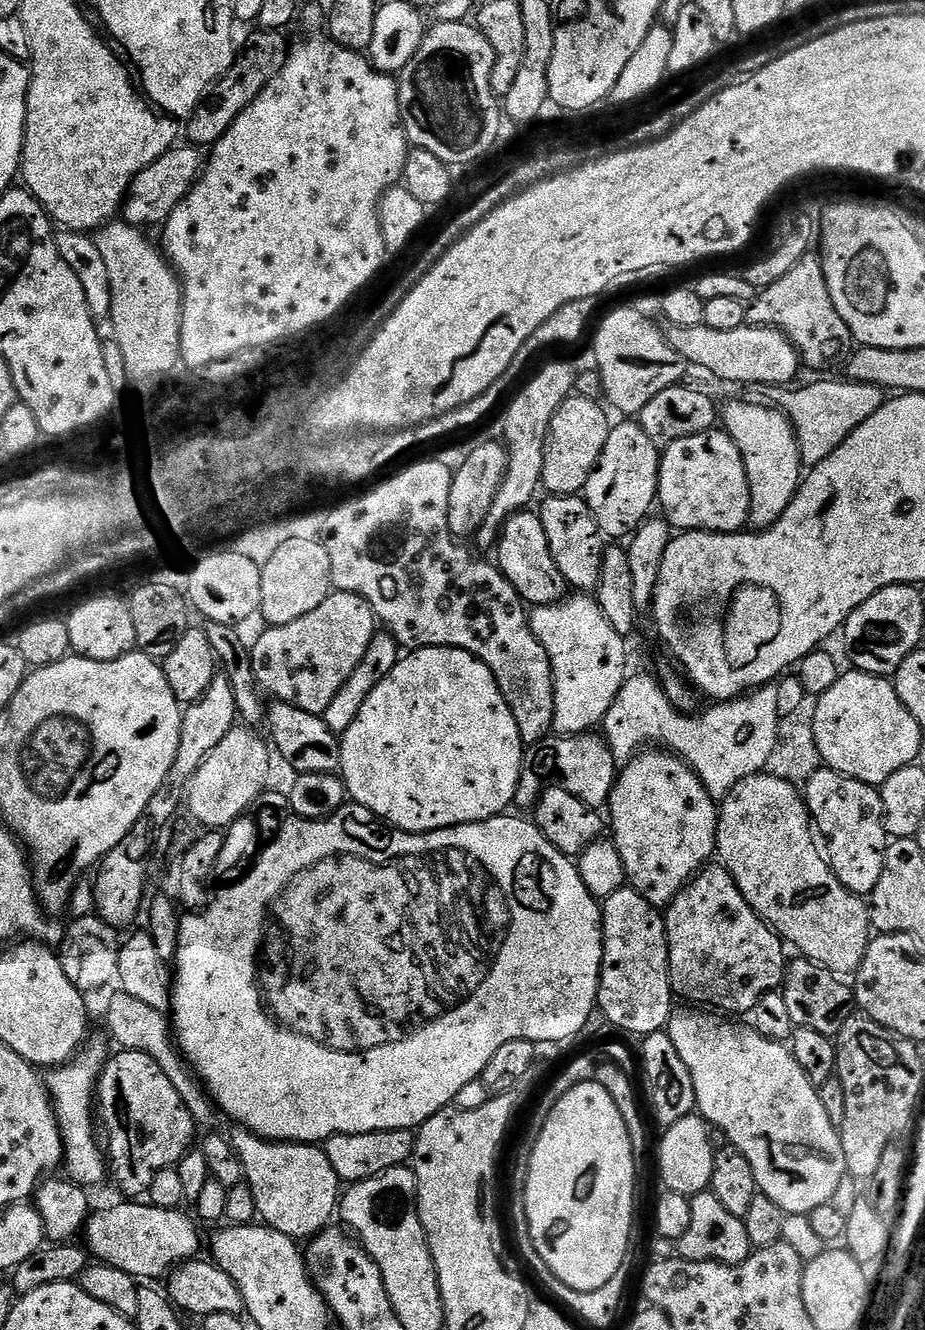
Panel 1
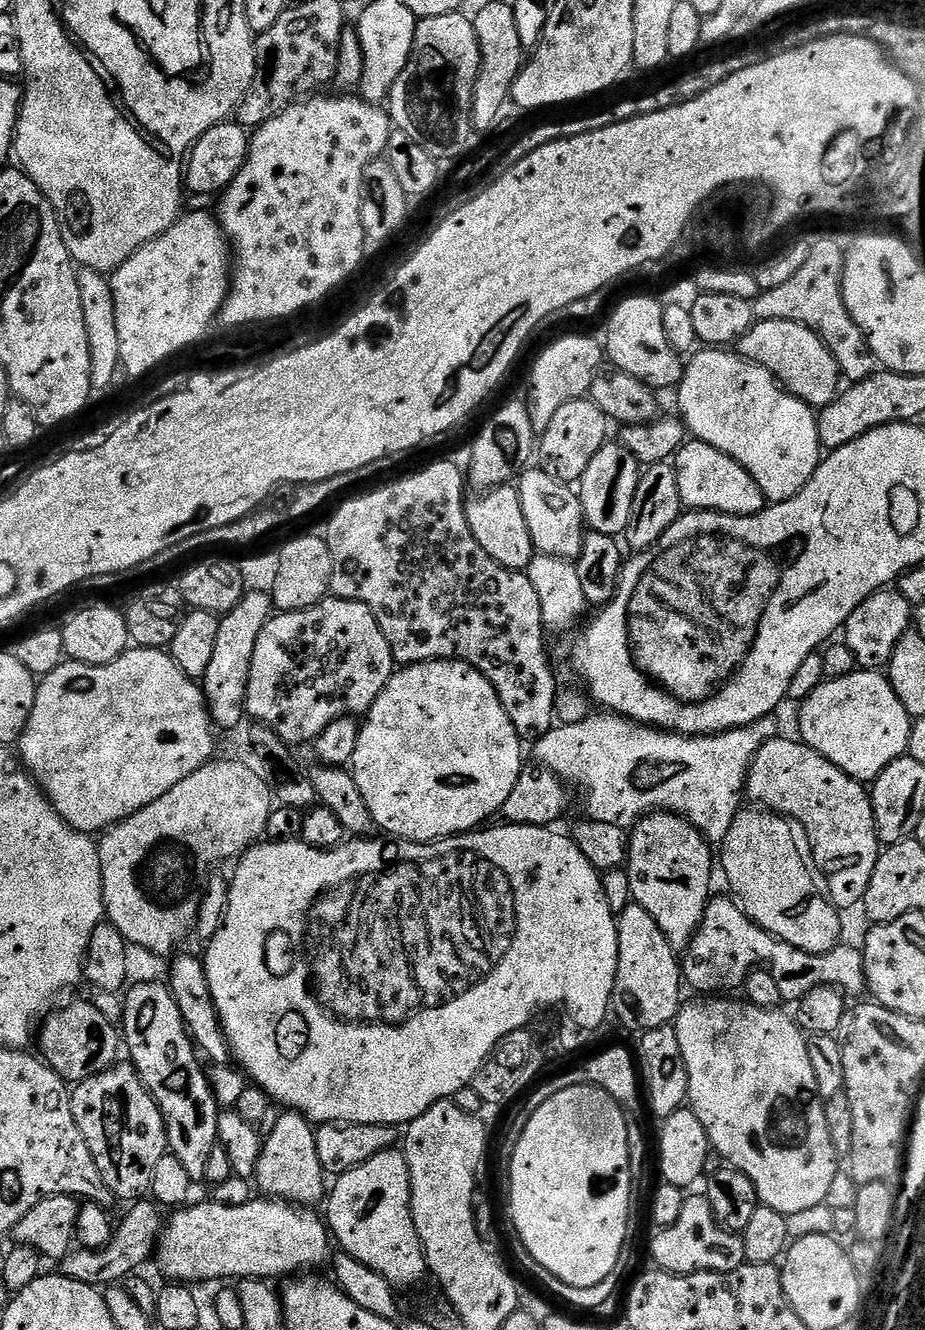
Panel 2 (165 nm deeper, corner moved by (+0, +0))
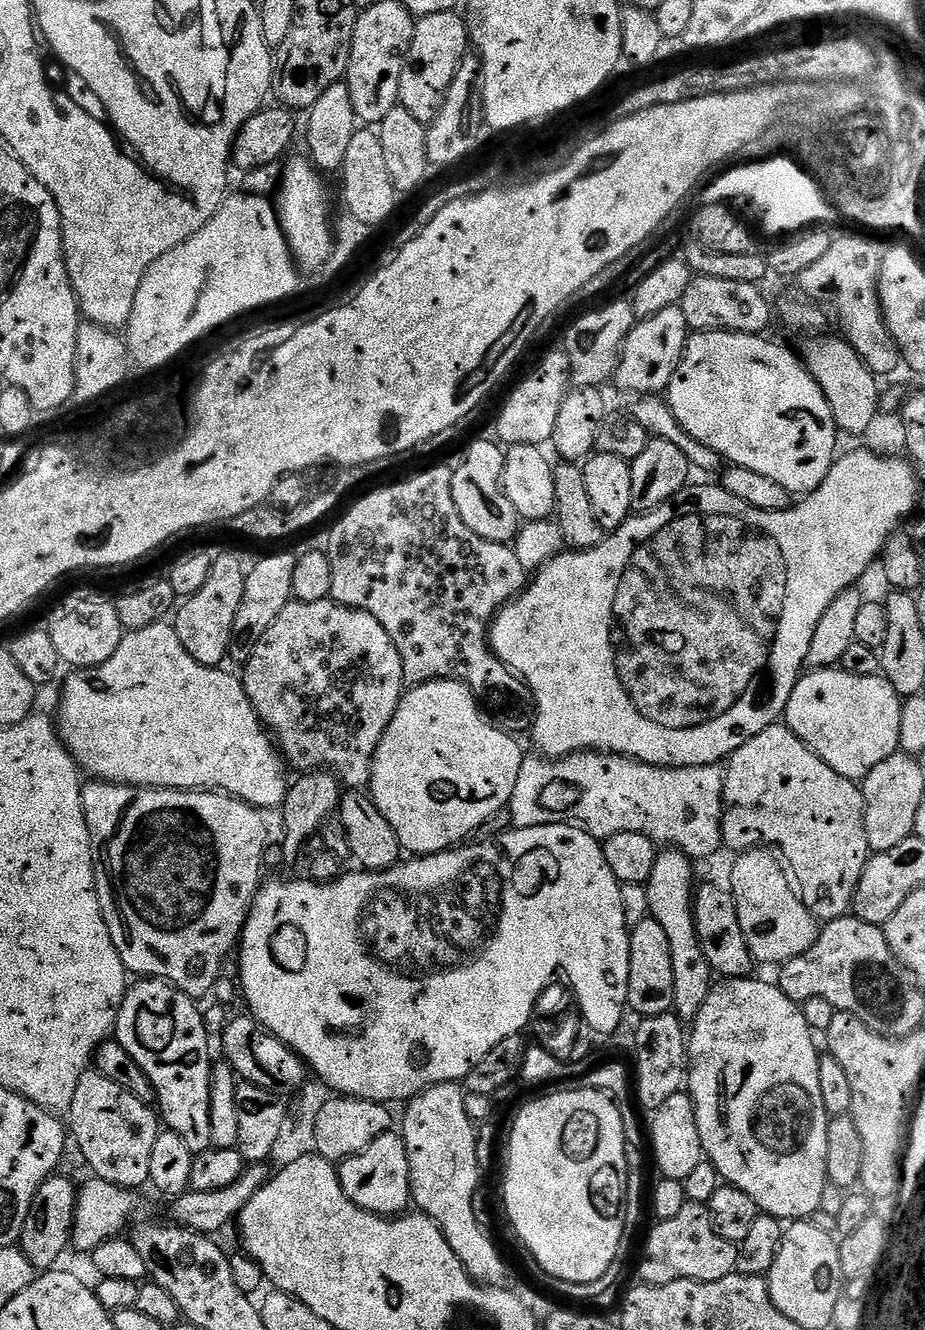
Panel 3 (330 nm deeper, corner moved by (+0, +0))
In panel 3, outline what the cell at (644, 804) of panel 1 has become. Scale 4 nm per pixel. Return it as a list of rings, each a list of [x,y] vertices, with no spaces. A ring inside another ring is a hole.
[[[661,851],[646,885],[651,919],[656,920],[658,926],[662,926],[666,939],[670,941],[670,962],[674,962],[674,1011],[685,1022],[696,1019],[698,1010],[702,1010],[702,1002],[706,1002],[714,983],[714,973],[696,929],[692,867],[692,857],[684,852]]]

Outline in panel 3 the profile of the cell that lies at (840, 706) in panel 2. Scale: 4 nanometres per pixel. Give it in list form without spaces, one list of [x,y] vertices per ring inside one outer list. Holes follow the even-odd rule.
[[[839,667],[817,668],[801,675],[799,682],[794,686],[794,694],[790,694],[790,702],[782,720],[807,748],[818,754],[818,758],[822,758],[826,766],[830,766],[830,770],[851,780],[863,782],[870,770],[878,766],[878,762],[886,762],[886,758],[900,752],[898,722],[901,703],[902,698],[883,675],[858,678],[858,674],[850,674]]]

